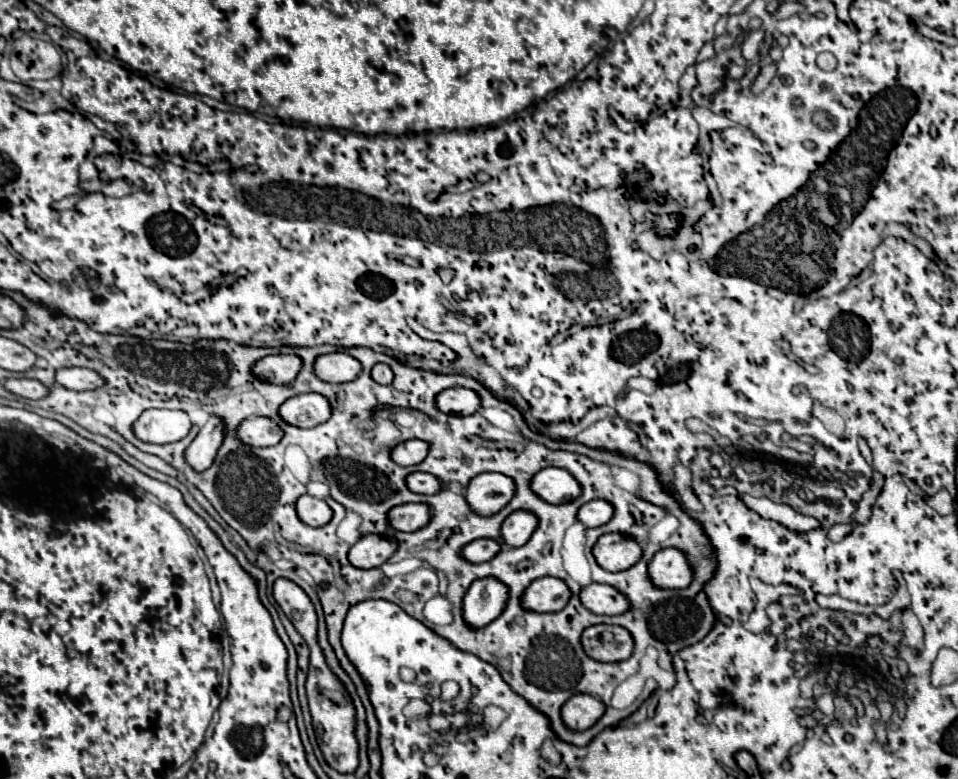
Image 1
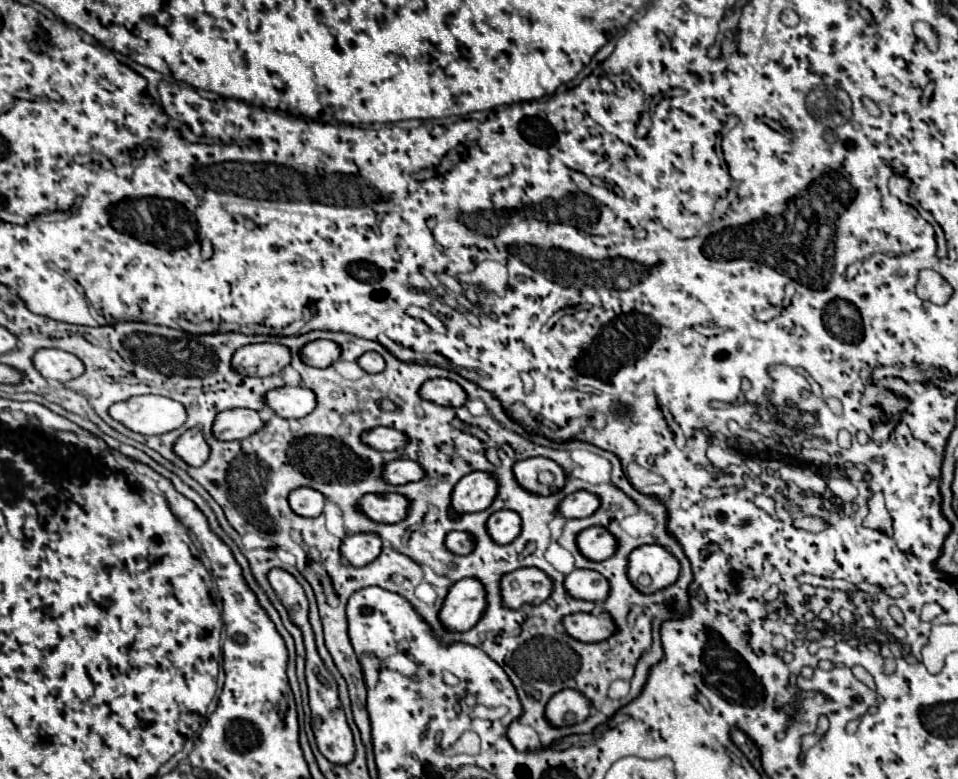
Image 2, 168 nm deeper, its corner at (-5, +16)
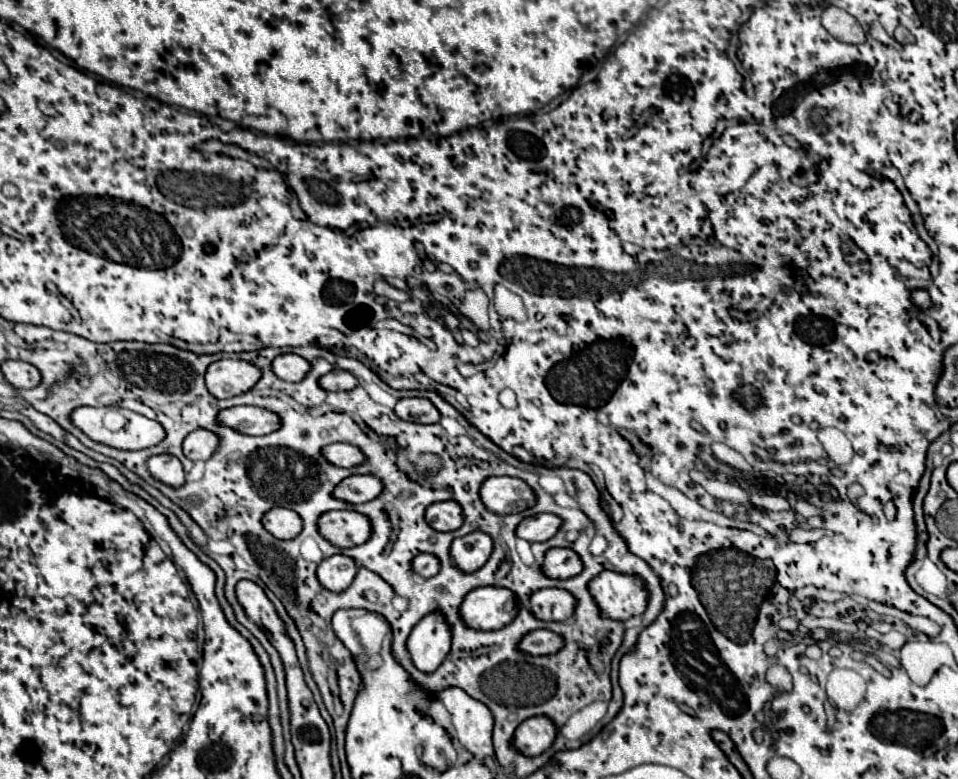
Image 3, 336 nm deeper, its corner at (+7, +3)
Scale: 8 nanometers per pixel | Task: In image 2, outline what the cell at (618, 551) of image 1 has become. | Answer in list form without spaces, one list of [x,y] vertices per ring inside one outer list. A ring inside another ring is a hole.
[[[585,528],[577,534],[577,548],[583,558],[599,562],[615,552],[615,538],[605,528]]]

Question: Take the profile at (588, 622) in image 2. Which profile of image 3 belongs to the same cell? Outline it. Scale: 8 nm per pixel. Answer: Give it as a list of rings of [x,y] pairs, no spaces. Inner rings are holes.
[[[537,629],[531,631],[523,637],[523,641],[519,643],[521,651],[531,653],[531,655],[551,655],[557,653],[559,649],[563,649],[563,637],[559,637],[557,633],[551,633],[547,629]]]

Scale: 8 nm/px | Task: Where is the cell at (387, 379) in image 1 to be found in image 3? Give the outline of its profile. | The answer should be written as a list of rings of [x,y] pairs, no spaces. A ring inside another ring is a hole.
[[[333,369],[331,373],[323,375],[319,379],[319,385],[327,391],[349,391],[357,387],[357,377],[353,373],[347,373],[345,369]]]

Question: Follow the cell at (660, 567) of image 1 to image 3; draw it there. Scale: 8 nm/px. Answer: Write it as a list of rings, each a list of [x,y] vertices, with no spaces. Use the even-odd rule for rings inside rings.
[[[603,571],[589,583],[589,591],[597,601],[601,615],[609,619],[627,621],[647,609],[649,593],[643,589],[643,581],[629,573]]]

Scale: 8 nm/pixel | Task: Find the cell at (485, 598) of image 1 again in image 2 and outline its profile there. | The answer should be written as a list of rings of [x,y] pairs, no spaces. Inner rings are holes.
[[[459,580],[449,588],[441,604],[439,622],[449,632],[467,632],[477,624],[485,606],[487,600],[479,580]]]

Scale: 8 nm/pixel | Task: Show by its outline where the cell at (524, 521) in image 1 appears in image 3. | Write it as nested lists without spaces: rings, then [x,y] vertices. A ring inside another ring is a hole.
[[[473,531],[465,537],[459,537],[451,545],[451,555],[455,565],[465,571],[477,571],[487,563],[493,553],[493,539],[483,531]]]

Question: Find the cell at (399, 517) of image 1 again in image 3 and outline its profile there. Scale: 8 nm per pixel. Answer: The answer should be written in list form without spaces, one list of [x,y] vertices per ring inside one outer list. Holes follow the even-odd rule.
[[[327,511],[319,519],[319,533],[337,547],[355,547],[371,537],[371,519],[357,511]]]

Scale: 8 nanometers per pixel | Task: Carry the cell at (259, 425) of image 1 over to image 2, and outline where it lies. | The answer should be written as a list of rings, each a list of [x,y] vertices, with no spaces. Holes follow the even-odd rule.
[[[247,408],[225,410],[225,412],[219,412],[213,420],[213,436],[223,442],[243,440],[251,432],[257,432],[261,426],[263,426],[263,420],[259,418],[259,412],[253,412]]]

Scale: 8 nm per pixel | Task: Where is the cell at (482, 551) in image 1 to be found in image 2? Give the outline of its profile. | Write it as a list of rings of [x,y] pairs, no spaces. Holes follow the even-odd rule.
[[[449,532],[445,536],[445,548],[453,554],[469,554],[473,550],[473,536],[467,532]]]

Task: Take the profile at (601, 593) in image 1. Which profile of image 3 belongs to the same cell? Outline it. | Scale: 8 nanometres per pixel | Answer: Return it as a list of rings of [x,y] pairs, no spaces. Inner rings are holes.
[[[541,589],[531,595],[531,611],[543,621],[565,621],[575,613],[575,595],[565,589]]]

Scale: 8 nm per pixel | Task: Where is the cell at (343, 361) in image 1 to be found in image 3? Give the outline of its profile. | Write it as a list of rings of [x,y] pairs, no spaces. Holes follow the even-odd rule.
[[[287,353],[287,355],[279,355],[273,361],[273,371],[279,379],[283,381],[303,381],[303,377],[311,371],[309,361],[303,361],[303,357]]]

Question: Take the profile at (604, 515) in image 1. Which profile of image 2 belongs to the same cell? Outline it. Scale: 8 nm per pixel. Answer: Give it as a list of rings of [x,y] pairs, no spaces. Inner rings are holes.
[[[573,492],[569,496],[565,496],[559,506],[557,506],[557,516],[563,518],[587,518],[591,516],[595,510],[599,508],[599,498],[591,492]]]

